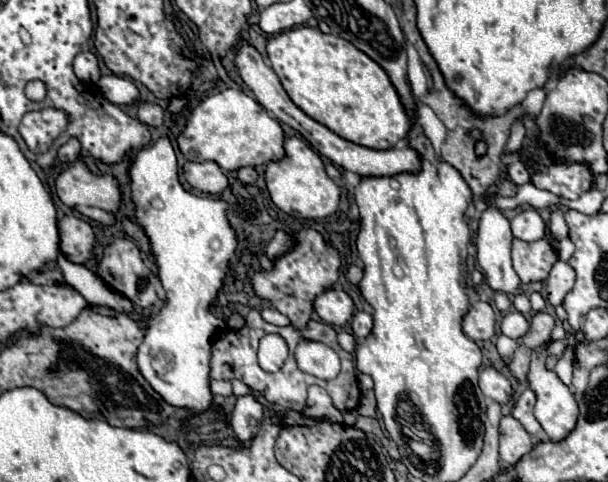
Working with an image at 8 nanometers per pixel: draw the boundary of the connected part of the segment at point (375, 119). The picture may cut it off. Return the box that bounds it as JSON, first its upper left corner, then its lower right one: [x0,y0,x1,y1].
[267,26,411,150]

